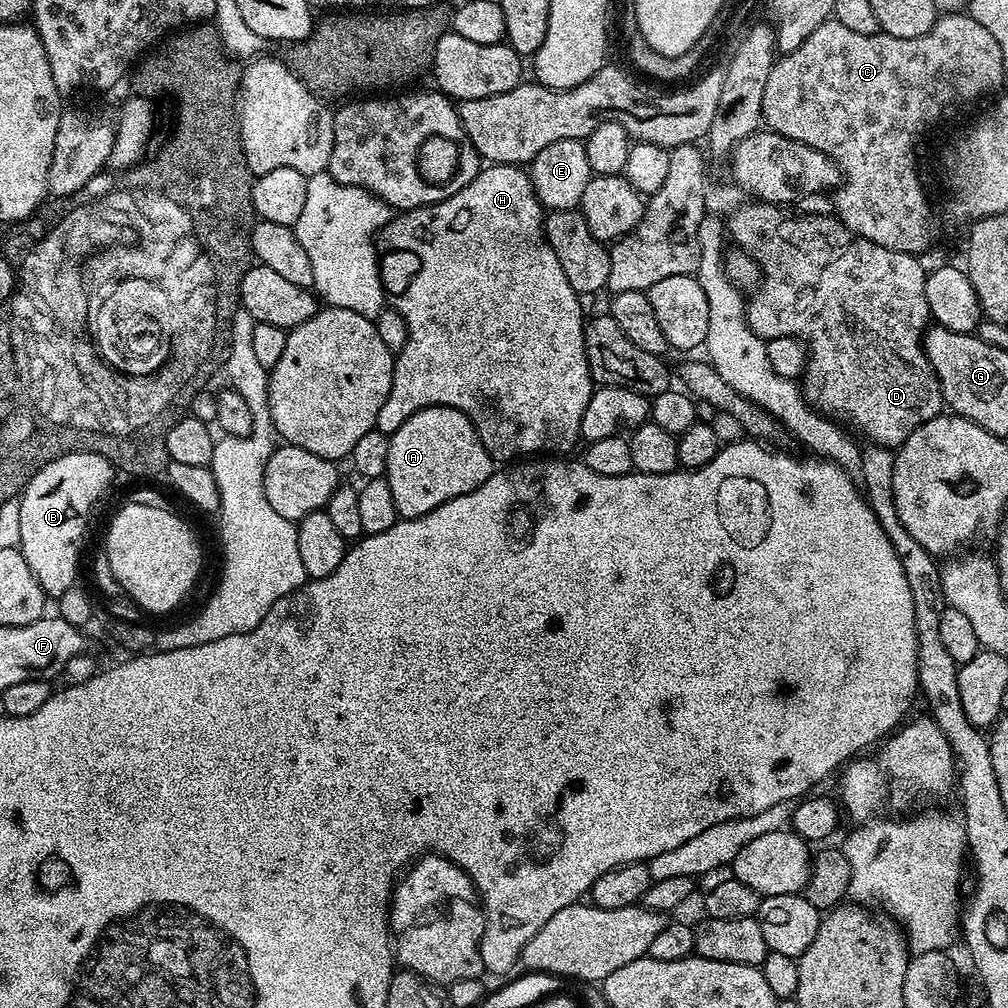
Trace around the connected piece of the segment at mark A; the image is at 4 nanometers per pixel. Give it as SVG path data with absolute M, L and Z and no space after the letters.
M434 406L415 412L396 432L388 436L388 471L386 479L390 486L390 494L394 494L396 515L401 520L413 520L438 506L442 502L450 502L450 498L458 498L462 494L470 494L494 471L492 453L486 450L478 430L472 425L472 420L453 408Z

